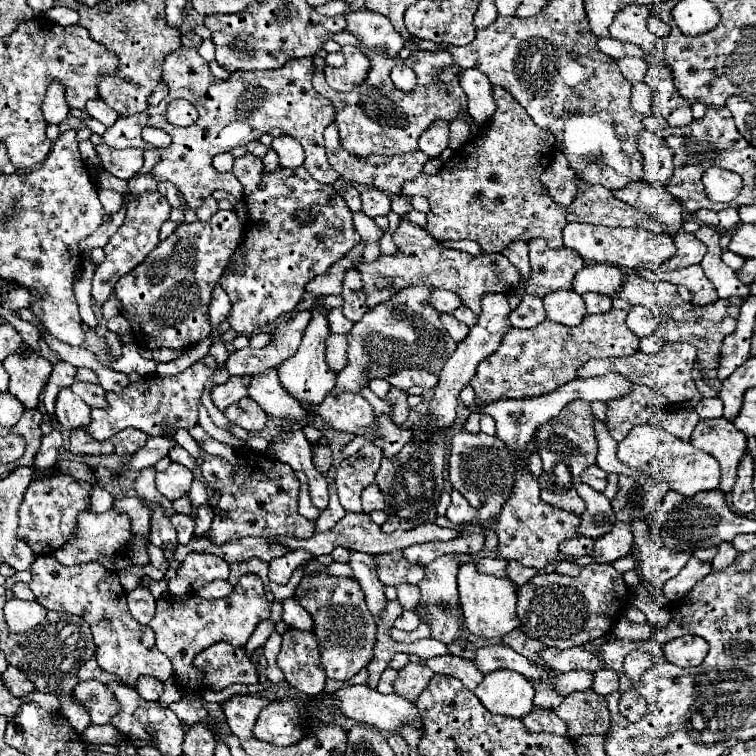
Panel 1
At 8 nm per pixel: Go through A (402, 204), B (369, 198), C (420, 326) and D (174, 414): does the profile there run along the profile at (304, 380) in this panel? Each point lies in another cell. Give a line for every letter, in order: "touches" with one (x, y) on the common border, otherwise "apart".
A: apart
B: apart
C: touches (335, 381)
D: apart

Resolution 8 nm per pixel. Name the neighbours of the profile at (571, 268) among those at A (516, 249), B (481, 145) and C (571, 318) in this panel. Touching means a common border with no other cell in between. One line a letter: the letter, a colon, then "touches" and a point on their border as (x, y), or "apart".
A: touches (529, 262)
B: touches (546, 243)
C: touches (558, 289)

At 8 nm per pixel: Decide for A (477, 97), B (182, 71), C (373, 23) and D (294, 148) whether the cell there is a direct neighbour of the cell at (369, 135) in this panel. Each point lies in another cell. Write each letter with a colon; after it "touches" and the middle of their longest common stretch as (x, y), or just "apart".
A: touches (462, 90)
B: touches (323, 95)
C: touches (369, 47)
D: apart

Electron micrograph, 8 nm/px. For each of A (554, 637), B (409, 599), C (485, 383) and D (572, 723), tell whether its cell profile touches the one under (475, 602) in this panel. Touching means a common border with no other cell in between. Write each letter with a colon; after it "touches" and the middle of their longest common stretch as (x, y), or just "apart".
A: touches (515, 608)
B: apart
C: apart
D: apart

